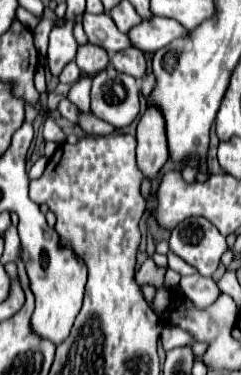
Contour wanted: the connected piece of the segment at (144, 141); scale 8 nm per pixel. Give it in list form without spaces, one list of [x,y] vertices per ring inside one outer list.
[[[147,105],[137,125],[137,163],[145,177],[157,177],[169,157],[163,113]]]

